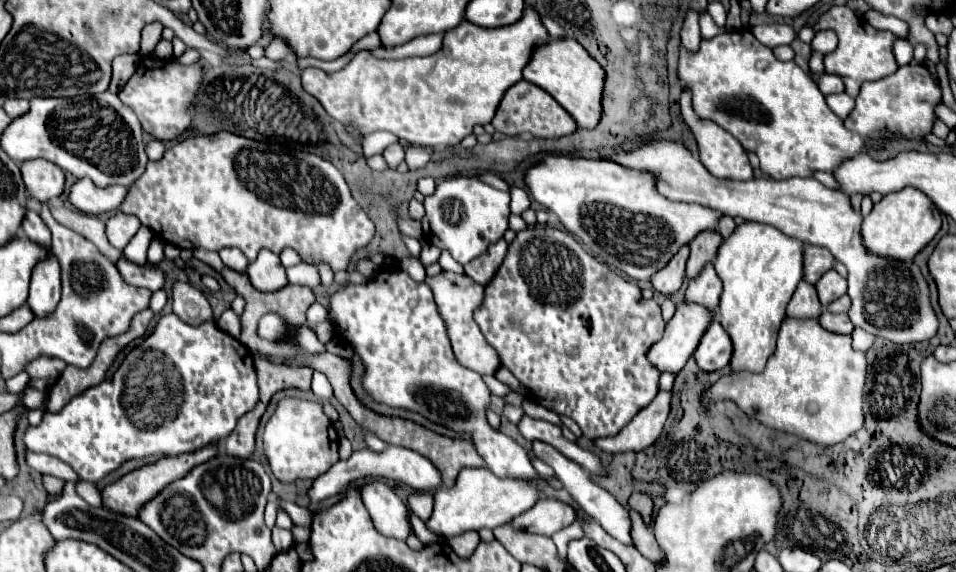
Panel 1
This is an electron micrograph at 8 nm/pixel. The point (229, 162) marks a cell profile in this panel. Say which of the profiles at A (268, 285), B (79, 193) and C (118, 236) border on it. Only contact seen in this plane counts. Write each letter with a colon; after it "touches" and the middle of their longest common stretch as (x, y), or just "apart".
A: touches (265, 248)
B: touches (125, 198)
C: touches (133, 214)

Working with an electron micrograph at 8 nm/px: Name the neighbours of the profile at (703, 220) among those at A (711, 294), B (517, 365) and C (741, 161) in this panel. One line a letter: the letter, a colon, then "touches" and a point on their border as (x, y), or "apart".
A: apart
B: touches (594, 256)
C: apart

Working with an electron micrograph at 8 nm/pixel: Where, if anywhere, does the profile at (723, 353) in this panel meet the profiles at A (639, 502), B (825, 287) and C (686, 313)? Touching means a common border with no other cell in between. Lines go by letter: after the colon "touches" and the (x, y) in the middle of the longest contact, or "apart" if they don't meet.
A: apart
B: apart
C: touches (700, 337)

